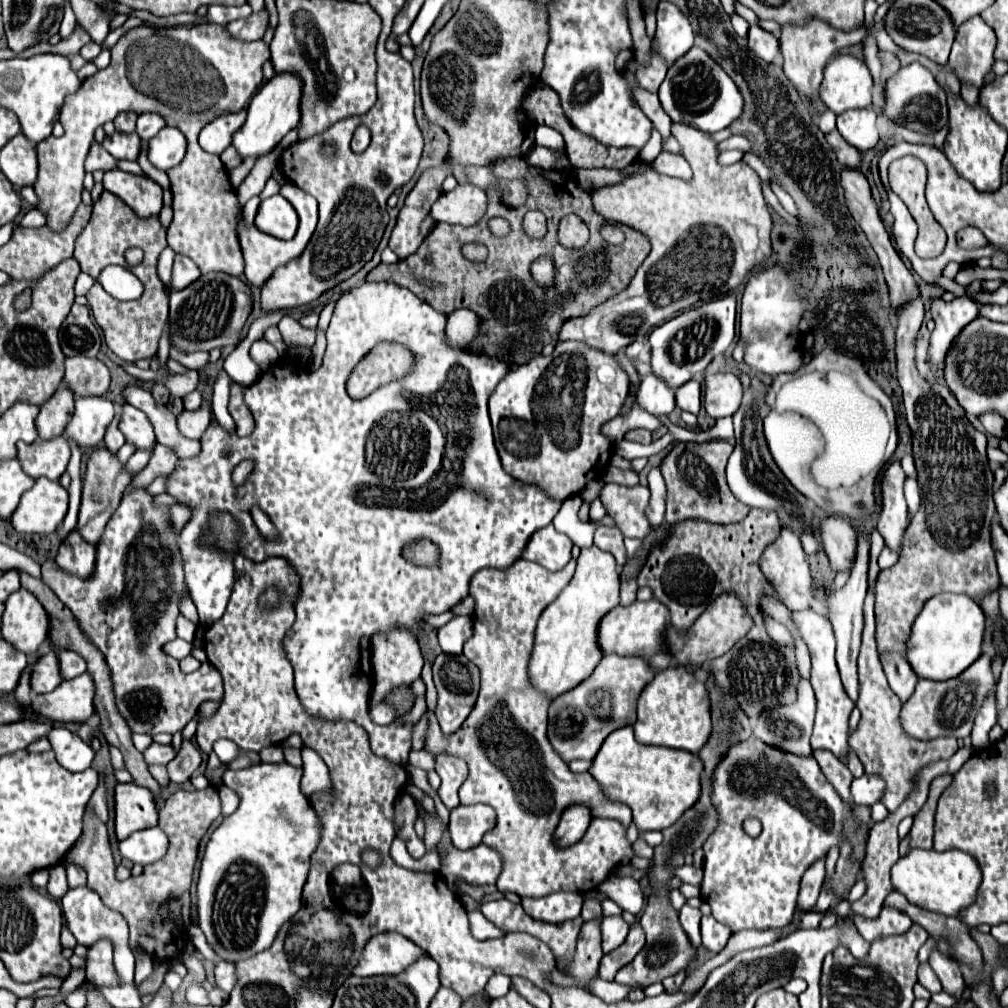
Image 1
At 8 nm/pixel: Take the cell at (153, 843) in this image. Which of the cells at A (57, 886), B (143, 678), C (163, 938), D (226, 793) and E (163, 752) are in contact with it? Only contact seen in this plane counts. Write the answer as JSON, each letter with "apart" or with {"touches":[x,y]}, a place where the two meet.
{"A":"apart","B":"apart","C":{"touches":[166,850]},"D":"apart","E":"apart"}

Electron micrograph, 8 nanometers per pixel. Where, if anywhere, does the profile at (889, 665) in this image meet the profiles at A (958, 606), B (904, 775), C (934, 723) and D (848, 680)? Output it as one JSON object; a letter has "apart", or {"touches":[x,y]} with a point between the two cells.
{"A":{"touches":[912,667]},"B":{"touches":[887,680]},"C":{"touches":[912,693]},"D":"apart"}

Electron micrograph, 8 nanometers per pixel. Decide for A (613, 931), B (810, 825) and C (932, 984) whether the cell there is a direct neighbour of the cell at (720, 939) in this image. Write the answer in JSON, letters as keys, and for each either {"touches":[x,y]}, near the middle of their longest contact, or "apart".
{"A":"apart","B":{"touches":[722,923]},"C":"apart"}

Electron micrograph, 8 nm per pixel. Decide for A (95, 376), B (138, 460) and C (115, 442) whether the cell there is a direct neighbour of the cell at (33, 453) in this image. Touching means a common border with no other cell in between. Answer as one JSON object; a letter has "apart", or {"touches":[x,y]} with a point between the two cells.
{"A":"apart","B":"apart","C":"apart"}

